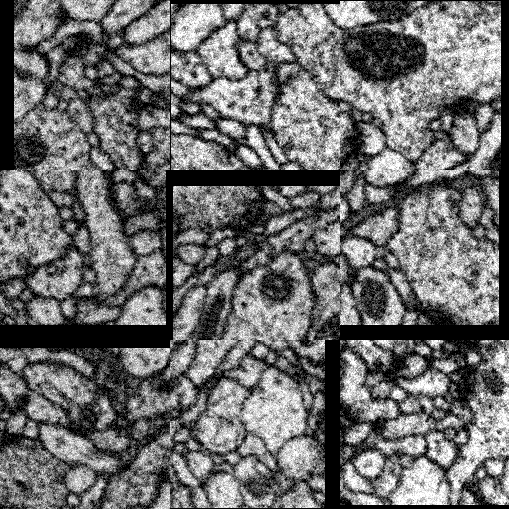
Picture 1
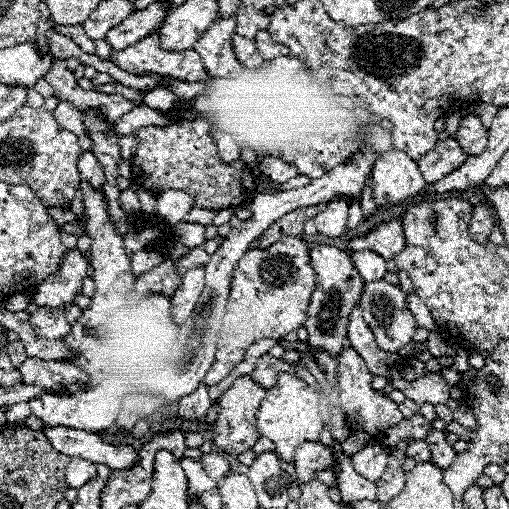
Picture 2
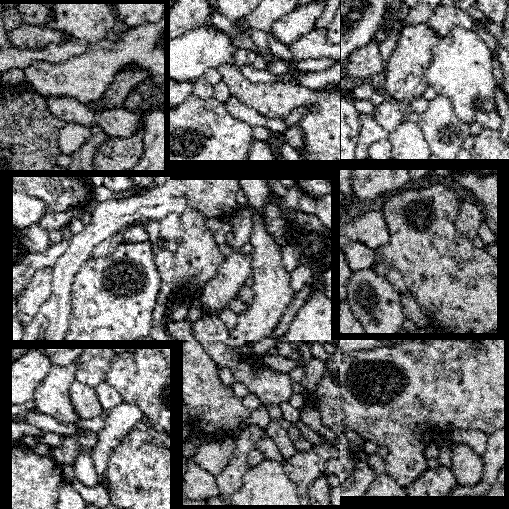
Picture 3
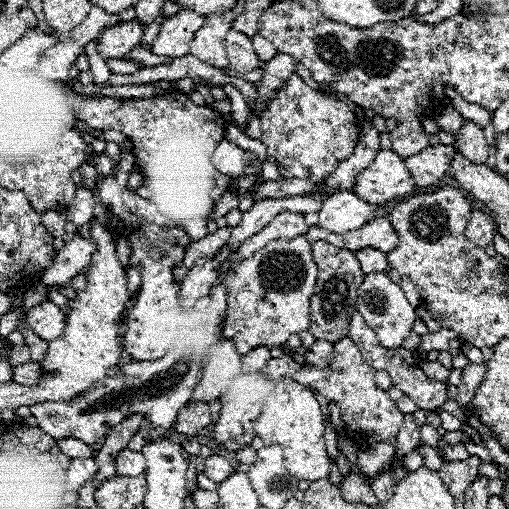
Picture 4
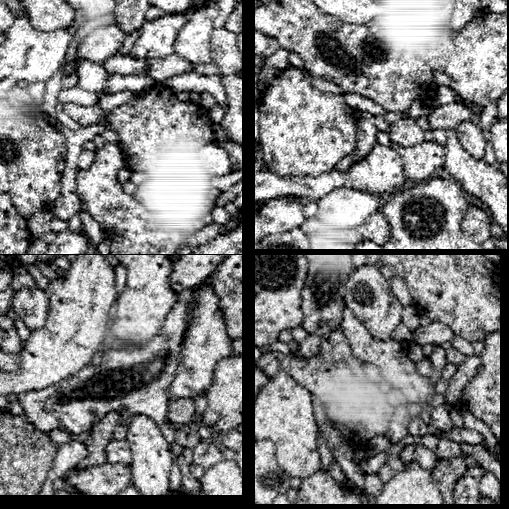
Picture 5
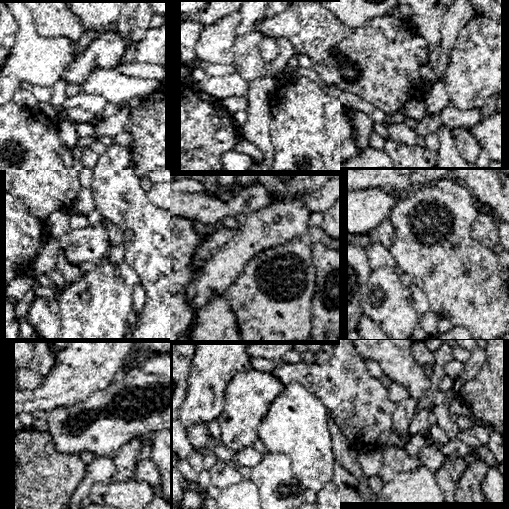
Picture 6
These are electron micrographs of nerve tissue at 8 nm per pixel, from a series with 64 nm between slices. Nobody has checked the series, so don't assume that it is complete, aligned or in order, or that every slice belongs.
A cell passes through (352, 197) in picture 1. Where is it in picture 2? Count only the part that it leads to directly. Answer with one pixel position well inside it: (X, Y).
(369, 206)

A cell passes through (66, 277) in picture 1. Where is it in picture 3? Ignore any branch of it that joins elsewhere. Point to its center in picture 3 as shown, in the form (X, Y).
(222, 289)

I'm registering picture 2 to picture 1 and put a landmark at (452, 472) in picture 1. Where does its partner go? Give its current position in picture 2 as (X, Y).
(453, 476)

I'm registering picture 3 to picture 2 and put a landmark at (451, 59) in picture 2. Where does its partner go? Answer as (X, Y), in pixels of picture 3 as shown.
(446, 385)

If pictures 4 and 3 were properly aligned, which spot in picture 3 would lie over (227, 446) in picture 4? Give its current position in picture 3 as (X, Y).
(398, 95)

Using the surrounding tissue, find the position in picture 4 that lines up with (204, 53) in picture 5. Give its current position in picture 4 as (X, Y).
(217, 54)

